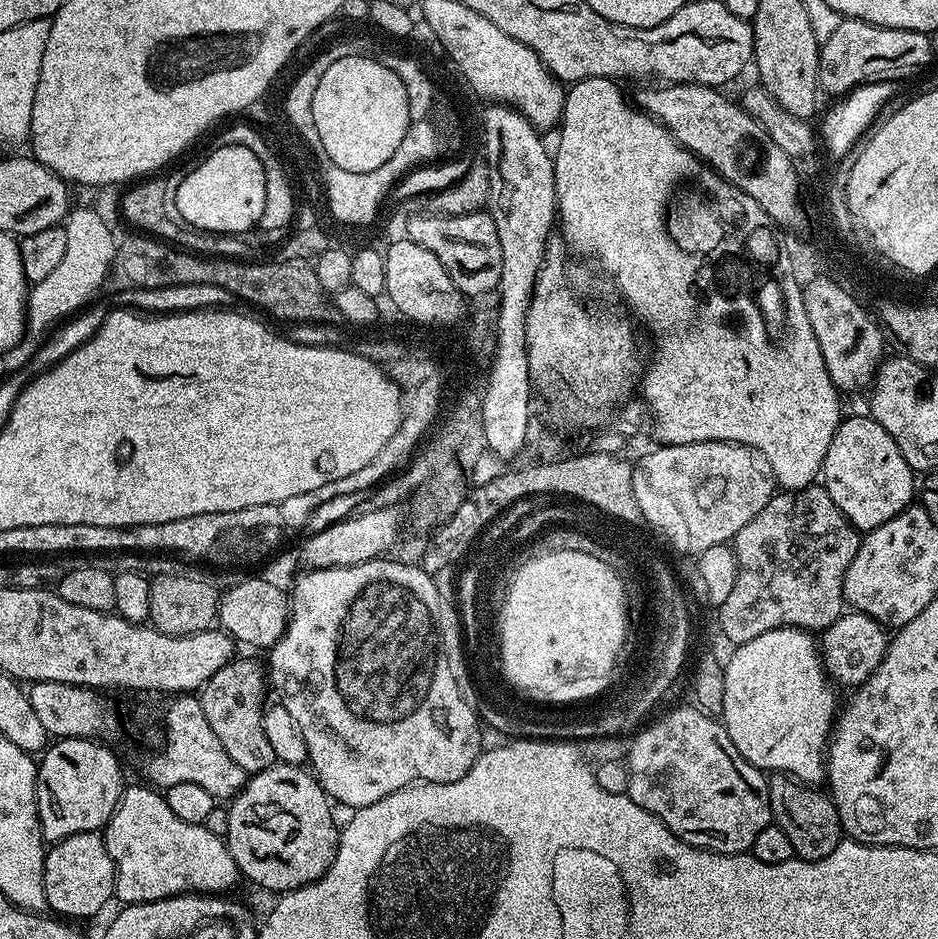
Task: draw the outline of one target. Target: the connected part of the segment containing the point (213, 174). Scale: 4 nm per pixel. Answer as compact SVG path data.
M216 146L212 150L181 184L179 181L175 185L175 215L208 232L241 234L255 229L266 205L266 174L262 164L257 155L244 146Z

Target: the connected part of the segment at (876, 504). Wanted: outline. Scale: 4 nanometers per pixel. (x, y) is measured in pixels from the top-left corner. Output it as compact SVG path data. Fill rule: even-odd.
M863 415L841 419L830 442L830 450L826 450L822 469L822 486L830 498L834 498L834 506L838 506L861 533L874 530L905 512L918 492L917 477L906 458L902 458L898 442L886 434L871 415Z

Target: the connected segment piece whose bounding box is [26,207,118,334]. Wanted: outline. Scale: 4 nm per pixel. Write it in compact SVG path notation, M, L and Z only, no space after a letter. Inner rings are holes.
M73 207L66 217L63 225L66 230L66 251L62 262L42 282L31 285L28 294L28 306L26 309L26 328L29 333L47 333L53 326L59 325L65 318L79 313L93 299L92 295L99 290L109 279L112 271L112 259L116 253L117 237L112 237L112 228L92 208Z

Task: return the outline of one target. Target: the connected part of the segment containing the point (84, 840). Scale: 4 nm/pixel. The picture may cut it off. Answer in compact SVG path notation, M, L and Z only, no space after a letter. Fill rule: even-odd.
M100 832L74 834L65 840L55 841L45 851L44 893L48 908L57 917L96 916L107 906L108 899L113 899L115 890L116 863L110 858Z

